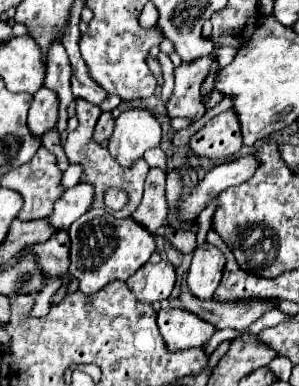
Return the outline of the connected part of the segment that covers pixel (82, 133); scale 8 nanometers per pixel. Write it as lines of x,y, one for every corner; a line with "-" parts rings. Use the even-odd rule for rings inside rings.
76,99
76,117
78,117
80,125
78,125
76,131
68,133
68,137
66,137
66,141
64,141
64,151
66,151
66,155
68,155
70,161
80,163
80,165
84,167
82,181
88,181
88,183
96,185
96,201
94,201
92,207
104,209
104,207
106,207
106,205
104,205
104,195
106,195
106,191
112,189
112,187
118,187
118,189
126,191
128,203
132,203
134,209
136,209
136,205
140,203
140,197
142,197
144,177
146,177
146,173
148,173
150,167
148,167
148,163
146,163
144,159
140,159
136,165
132,165
132,169
124,169
124,167
120,167
120,165
112,159
112,155
110,155
102,145
94,143
92,131
94,131
94,125
96,125
100,113
102,113
102,109
100,109
98,105
92,105
92,103
84,101
84,99

